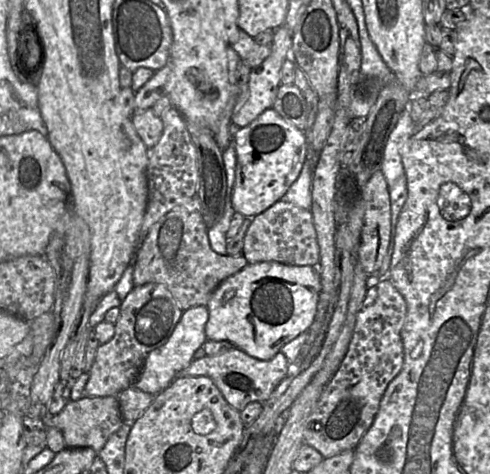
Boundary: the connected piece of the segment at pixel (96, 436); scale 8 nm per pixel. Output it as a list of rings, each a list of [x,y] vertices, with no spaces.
[[[118,396],[83,397],[76,401],[70,400],[58,414],[48,413],[43,420],[49,429],[61,430],[66,448],[90,447],[97,453],[125,422],[120,411]]]

